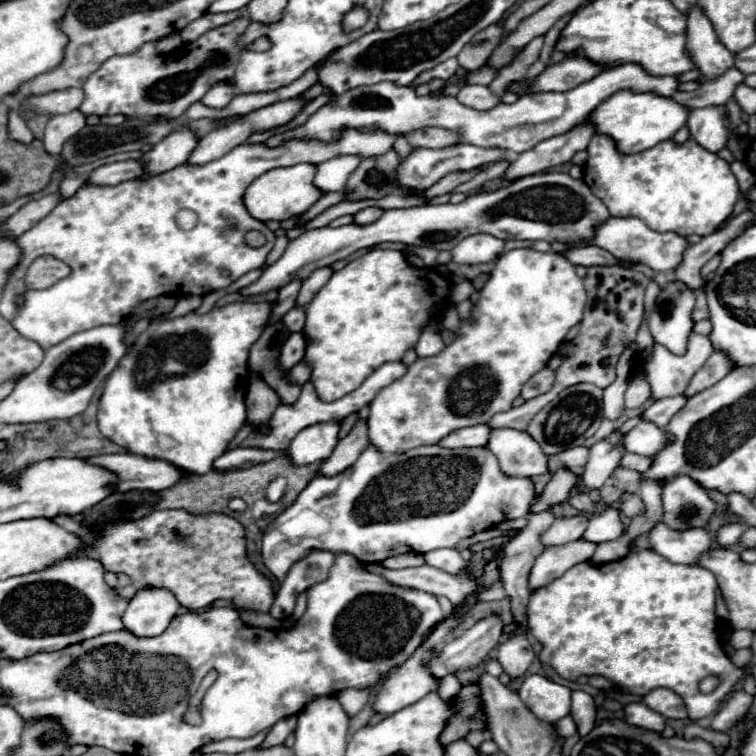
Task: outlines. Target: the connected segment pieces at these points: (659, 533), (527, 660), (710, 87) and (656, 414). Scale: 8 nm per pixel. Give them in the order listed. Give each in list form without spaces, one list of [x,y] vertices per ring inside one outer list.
[[[659,522],[649,530],[647,536],[651,550],[675,564],[695,564],[697,556],[713,546],[713,540],[705,528],[687,528],[677,532]]]
[[[521,628],[519,634],[509,636],[507,640],[503,640],[497,646],[497,660],[503,664],[505,672],[511,678],[519,678],[521,674],[525,674],[525,670],[529,668],[533,658],[535,658],[535,654],[533,654],[533,648],[527,640],[525,628]]]
[[[729,68],[729,72],[721,74],[715,80],[703,82],[695,92],[675,92],[671,98],[687,108],[703,108],[703,106],[719,106],[725,104],[735,88],[745,80],[745,74],[739,68]]]
[[[677,394],[677,396],[671,396],[671,398],[661,398],[643,412],[643,418],[651,420],[659,426],[665,426],[685,406],[687,400],[689,398],[685,394]]]

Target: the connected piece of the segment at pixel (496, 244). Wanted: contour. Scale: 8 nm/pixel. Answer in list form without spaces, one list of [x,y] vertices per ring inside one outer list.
[[[473,234],[455,246],[451,250],[451,256],[457,264],[481,264],[497,260],[503,252],[503,246],[505,240],[501,238],[495,238],[491,234]]]

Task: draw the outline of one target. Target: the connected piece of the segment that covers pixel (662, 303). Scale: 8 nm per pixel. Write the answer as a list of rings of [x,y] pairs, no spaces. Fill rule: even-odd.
[[[669,280],[665,288],[661,288],[655,308],[649,314],[649,332],[653,340],[673,354],[685,354],[687,352],[687,340],[689,332],[693,332],[695,320],[693,320],[693,308],[695,308],[695,290],[687,288],[687,284],[681,284],[679,280]]]

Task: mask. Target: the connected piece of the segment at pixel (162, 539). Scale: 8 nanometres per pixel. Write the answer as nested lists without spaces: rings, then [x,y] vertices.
[[[155,510],[149,516],[135,522],[117,522],[97,528],[93,540],[93,556],[101,560],[105,570],[123,572],[133,578],[139,586],[167,588],[187,610],[201,610],[211,606],[215,600],[231,600],[239,610],[269,612],[275,590],[273,582],[261,574],[255,564],[247,558],[247,540],[243,526],[227,514],[209,512],[209,514],[191,514],[185,510]]]

